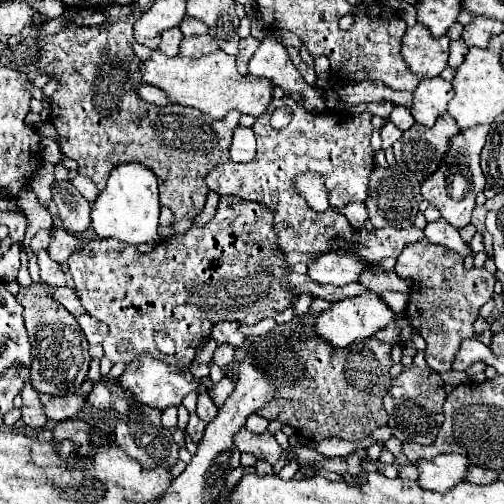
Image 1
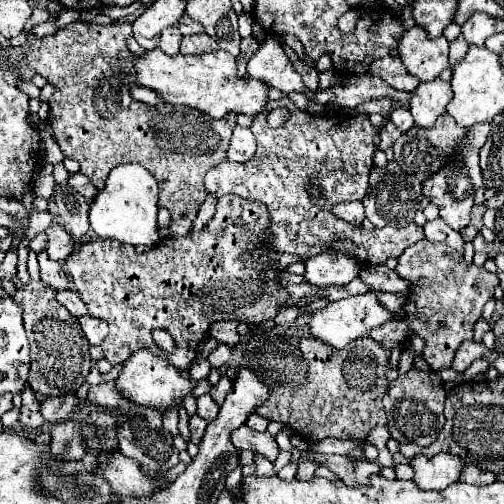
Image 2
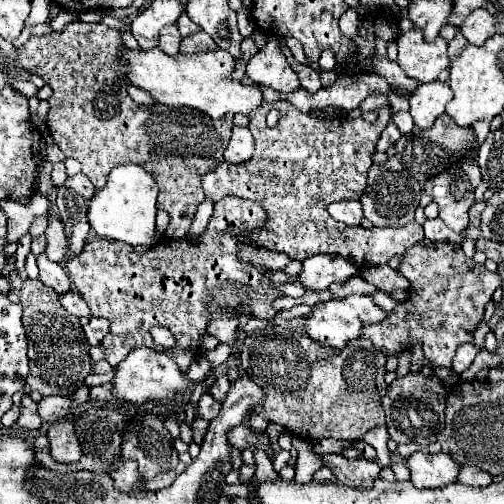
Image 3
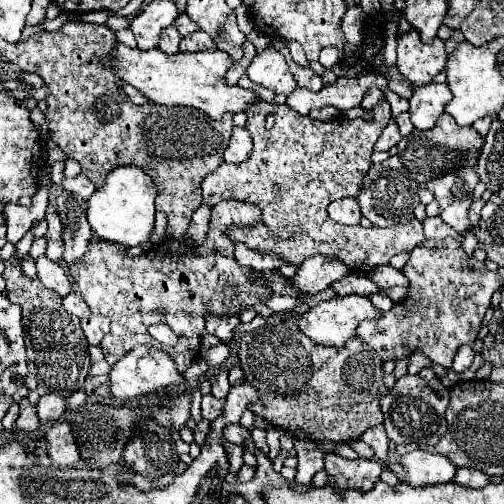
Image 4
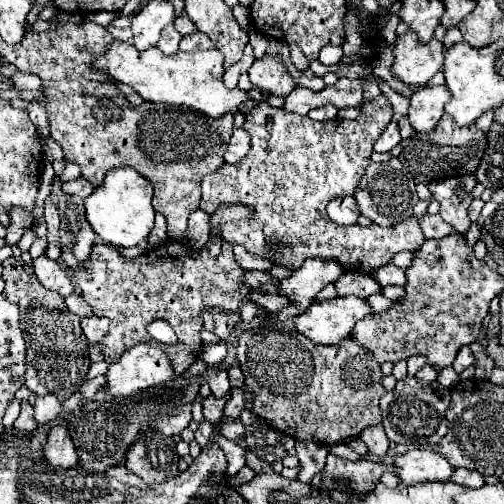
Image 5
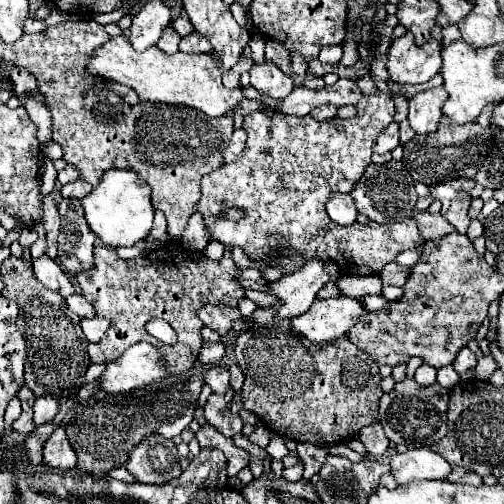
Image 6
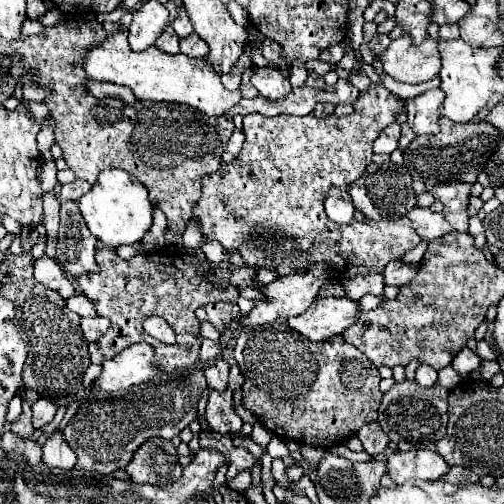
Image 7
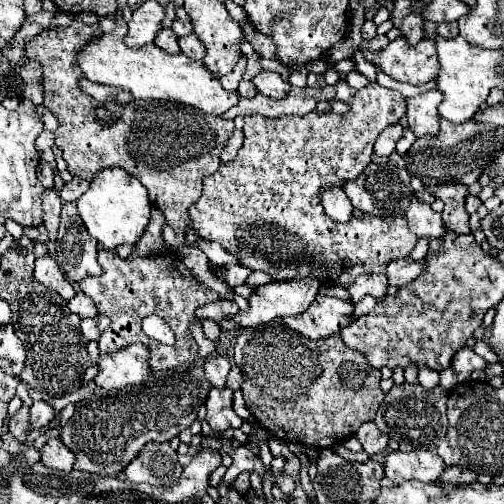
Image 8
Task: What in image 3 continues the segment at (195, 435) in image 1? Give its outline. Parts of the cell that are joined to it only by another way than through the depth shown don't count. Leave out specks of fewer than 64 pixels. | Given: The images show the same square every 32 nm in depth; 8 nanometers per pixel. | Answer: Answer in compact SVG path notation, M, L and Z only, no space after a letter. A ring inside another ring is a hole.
M196 418L196 420L192 422L192 442L196 442L196 444L202 442L206 428L208 428L208 422L202 420L202 418Z

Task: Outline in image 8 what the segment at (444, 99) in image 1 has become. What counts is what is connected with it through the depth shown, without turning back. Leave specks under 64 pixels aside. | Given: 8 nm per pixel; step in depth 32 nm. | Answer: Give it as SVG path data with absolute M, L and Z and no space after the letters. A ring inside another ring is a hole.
M428 90L416 98L408 98L408 126L416 136L424 134L438 134L438 106L442 102L442 92L440 90Z

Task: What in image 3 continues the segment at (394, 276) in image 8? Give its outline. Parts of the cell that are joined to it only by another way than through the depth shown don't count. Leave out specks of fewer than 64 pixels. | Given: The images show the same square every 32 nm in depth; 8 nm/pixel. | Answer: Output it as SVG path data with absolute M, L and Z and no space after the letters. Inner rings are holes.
M370 266L370 268L362 268L360 276L370 282L372 286L376 286L376 290L380 292L394 292L394 290L408 290L408 280L404 280L404 276L400 276L398 270L392 270L390 266Z

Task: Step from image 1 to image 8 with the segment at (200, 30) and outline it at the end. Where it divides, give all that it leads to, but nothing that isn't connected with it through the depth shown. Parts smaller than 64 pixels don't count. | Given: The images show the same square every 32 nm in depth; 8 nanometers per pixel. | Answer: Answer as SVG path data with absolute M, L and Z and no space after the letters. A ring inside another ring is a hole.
M176 8L176 20L172 22L172 30L178 34L178 36L188 36L192 34L192 24L190 24L190 18L186 14L184 8Z

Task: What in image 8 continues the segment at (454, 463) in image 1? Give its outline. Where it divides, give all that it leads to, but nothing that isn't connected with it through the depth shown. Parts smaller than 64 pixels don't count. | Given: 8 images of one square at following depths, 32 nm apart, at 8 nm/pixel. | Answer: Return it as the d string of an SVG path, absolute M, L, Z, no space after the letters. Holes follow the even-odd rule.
M414 450L414 452L390 452L384 460L386 476L394 484L402 484L406 480L420 480L420 482L436 482L440 474L446 470L444 460L438 454L428 450Z

